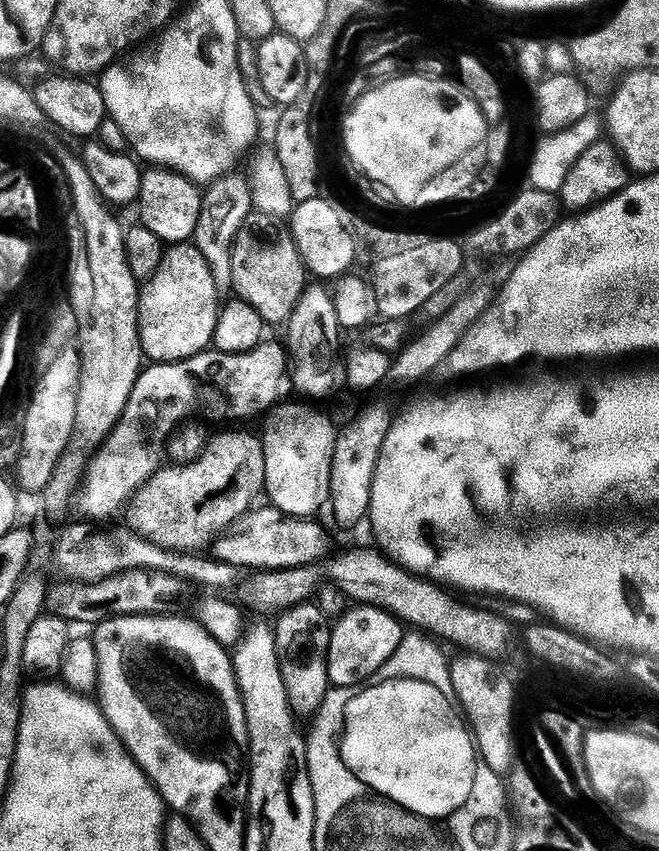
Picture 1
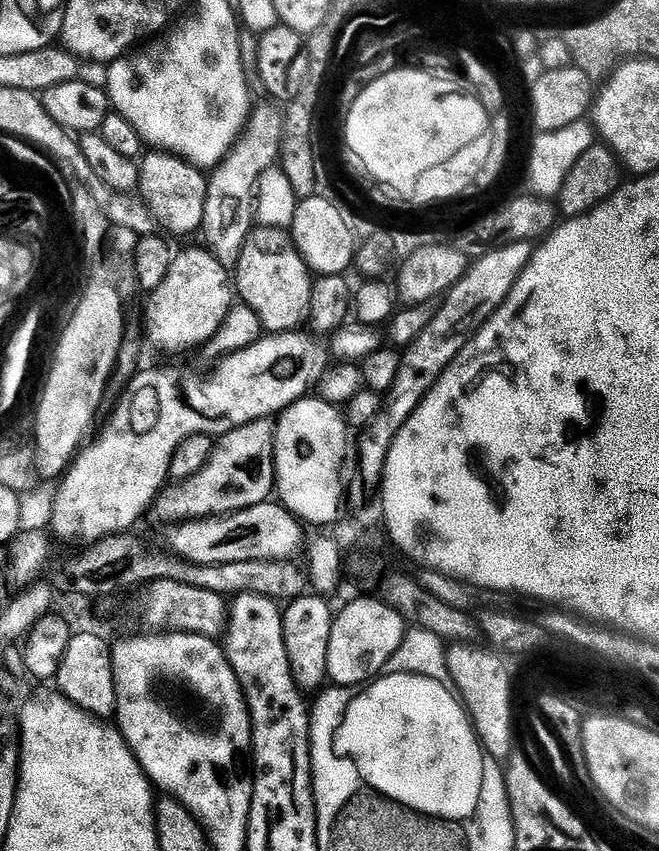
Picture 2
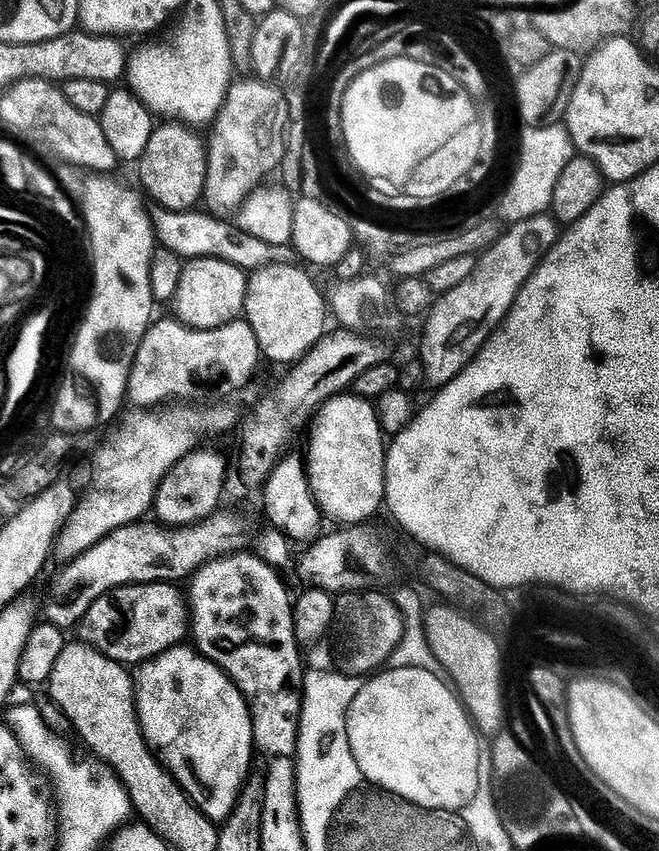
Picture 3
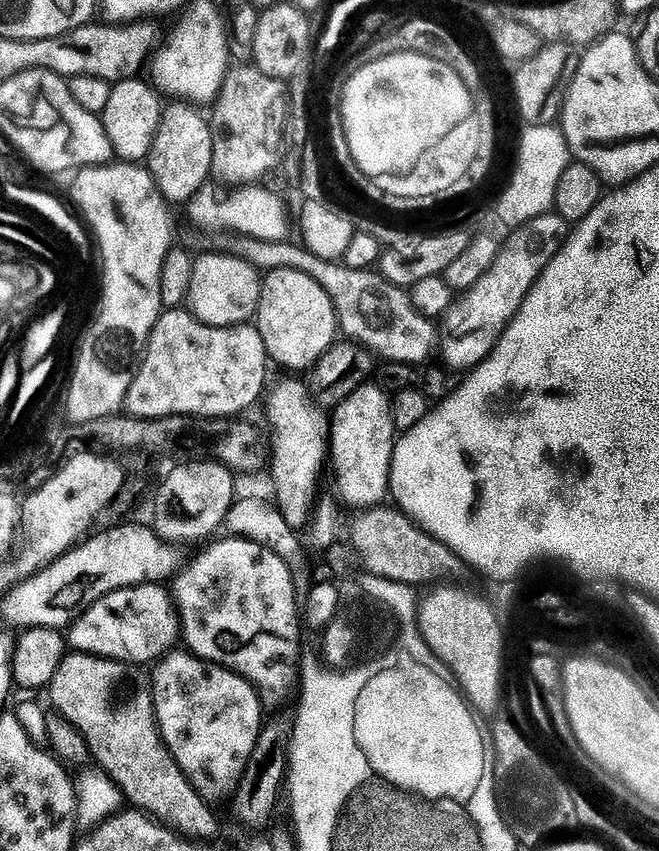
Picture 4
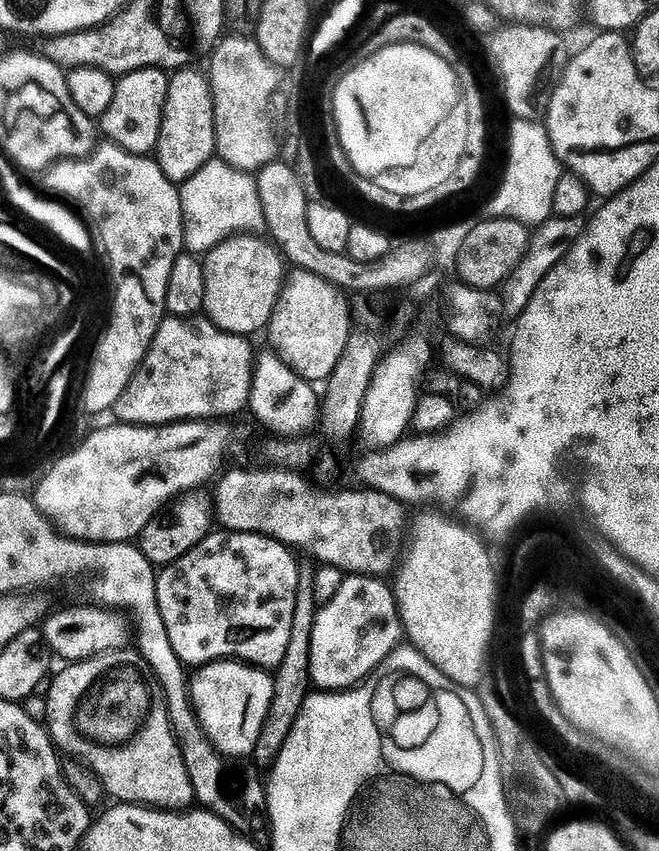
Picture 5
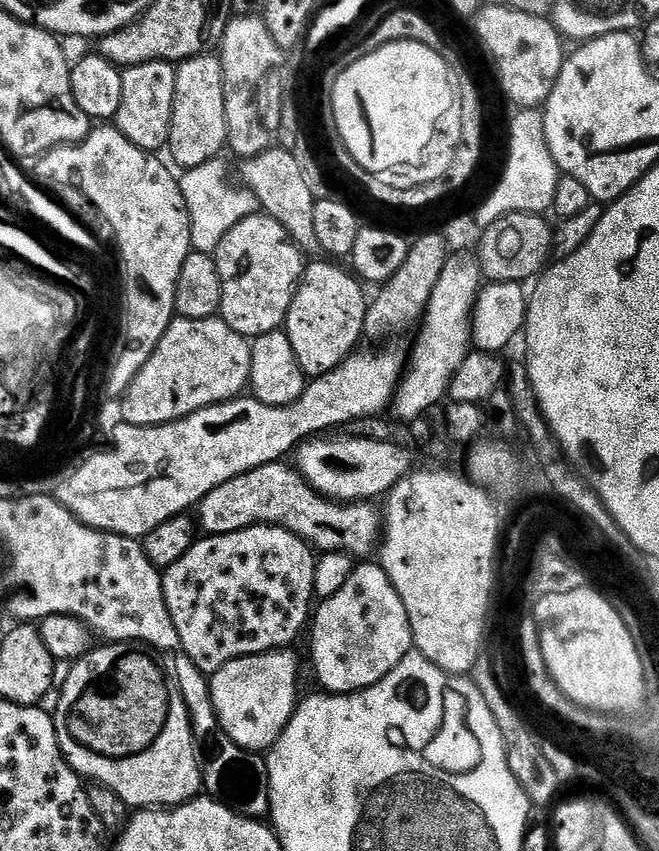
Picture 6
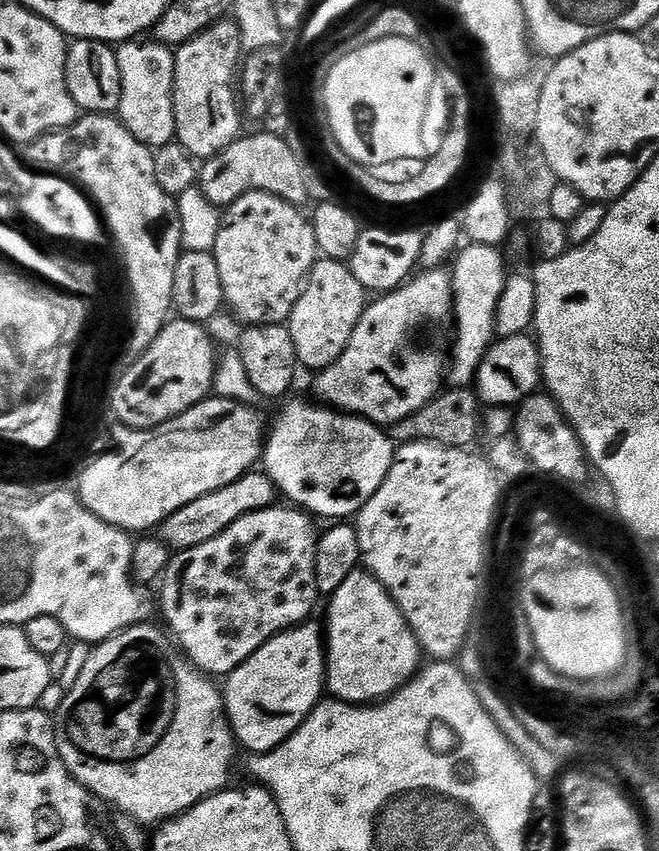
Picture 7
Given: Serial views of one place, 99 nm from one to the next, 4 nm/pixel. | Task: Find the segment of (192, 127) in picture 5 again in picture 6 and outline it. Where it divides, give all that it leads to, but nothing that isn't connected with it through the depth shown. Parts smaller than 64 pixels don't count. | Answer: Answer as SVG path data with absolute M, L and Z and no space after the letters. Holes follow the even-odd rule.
M219 55L191 56L189 60L179 61L174 82L174 110L166 145L167 151L172 151L171 163L177 169L202 168L215 161L220 151L225 151L228 143L225 114L224 71Z

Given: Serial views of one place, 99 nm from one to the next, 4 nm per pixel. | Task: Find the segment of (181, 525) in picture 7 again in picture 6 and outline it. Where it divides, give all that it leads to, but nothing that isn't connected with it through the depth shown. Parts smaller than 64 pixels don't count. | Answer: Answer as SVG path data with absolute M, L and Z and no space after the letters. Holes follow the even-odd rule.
M277 462L252 468L246 474L222 482L200 499L194 509L194 524L204 536L221 536L252 528L255 524L273 524L300 536L321 553L344 552L353 558L368 558L382 540L382 516L368 502L337 502L316 492L295 467Z

